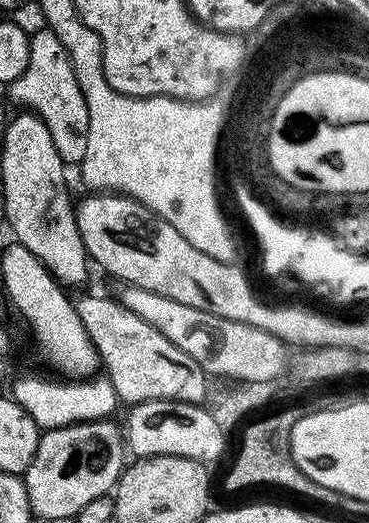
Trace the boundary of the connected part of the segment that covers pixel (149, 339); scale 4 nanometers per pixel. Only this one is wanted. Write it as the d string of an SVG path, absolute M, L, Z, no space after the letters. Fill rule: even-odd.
M110 297L77 298L80 323L88 331L104 366L105 376L110 378L119 402L127 406L145 401L187 401L189 405L202 405L207 400L208 375L192 359L184 355L176 343L164 339L152 323L144 323L140 315L128 311L121 300Z

